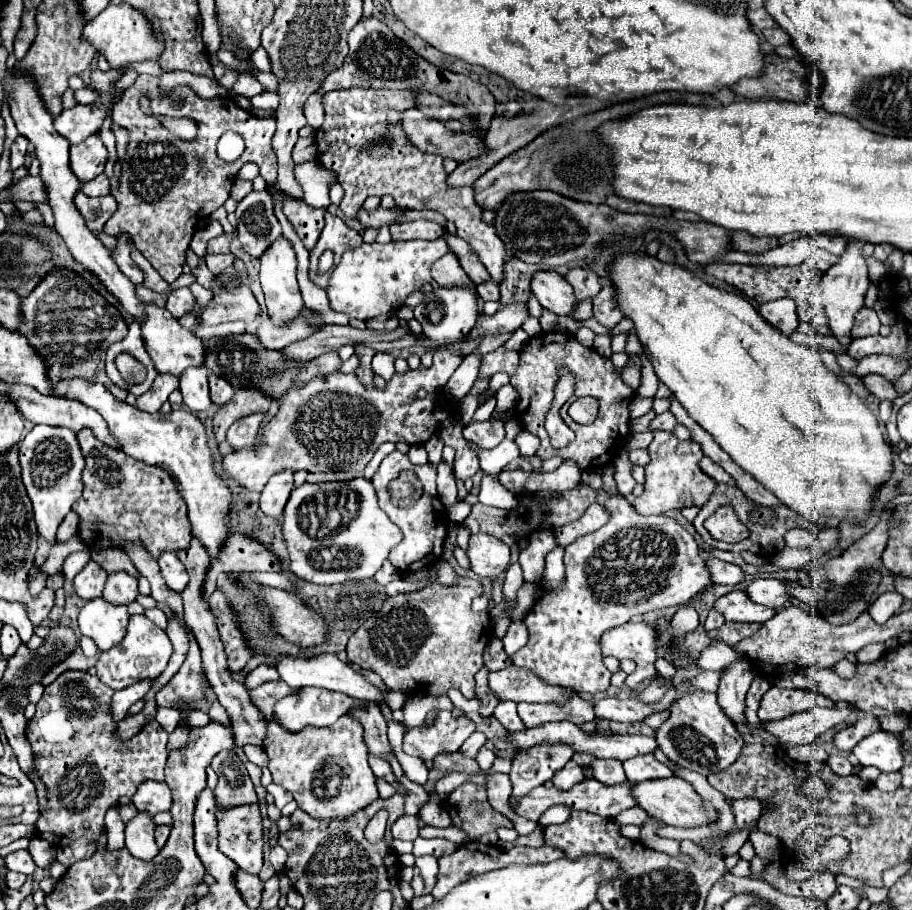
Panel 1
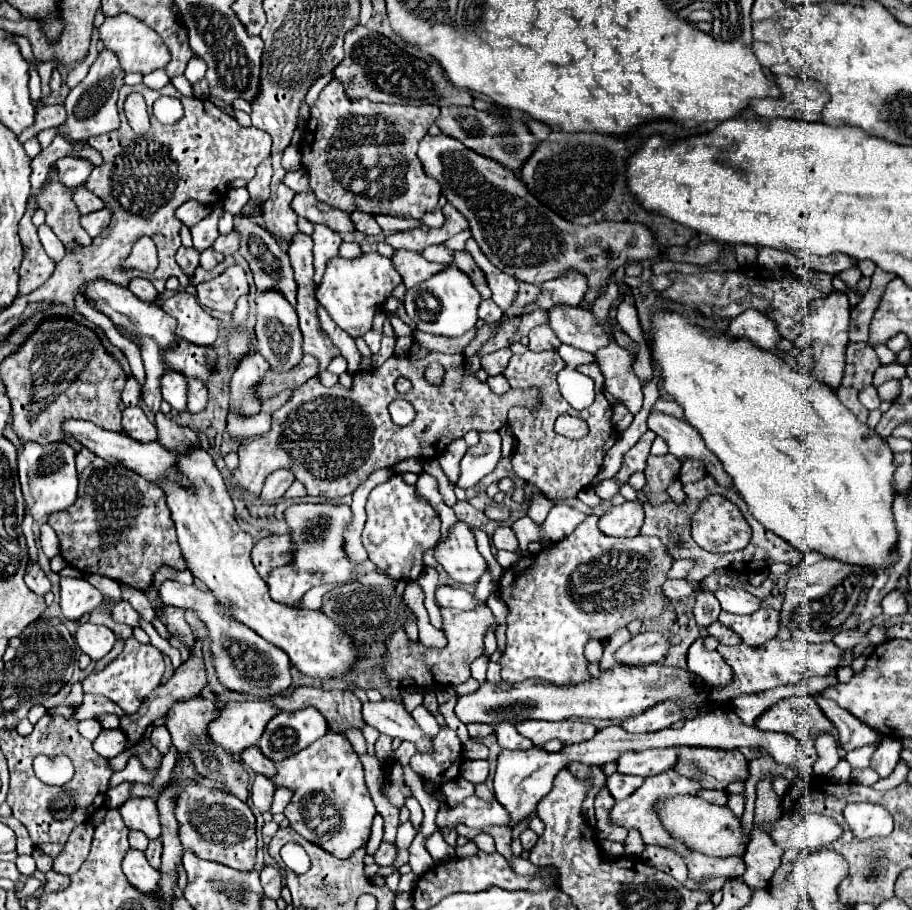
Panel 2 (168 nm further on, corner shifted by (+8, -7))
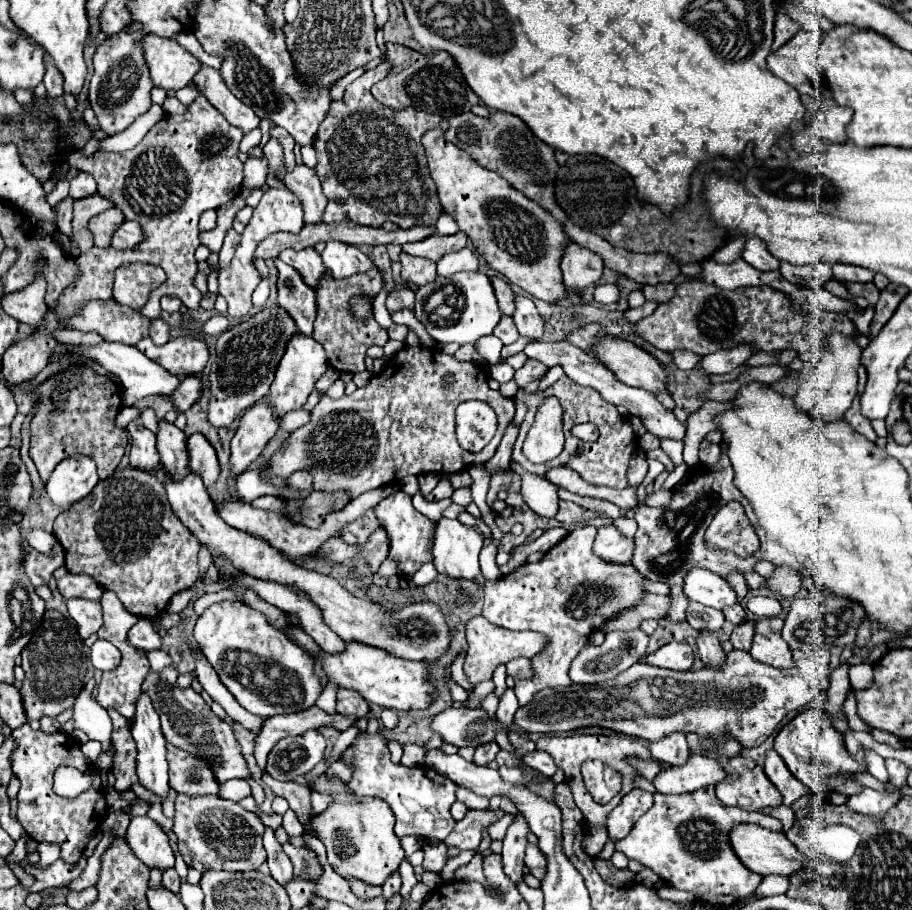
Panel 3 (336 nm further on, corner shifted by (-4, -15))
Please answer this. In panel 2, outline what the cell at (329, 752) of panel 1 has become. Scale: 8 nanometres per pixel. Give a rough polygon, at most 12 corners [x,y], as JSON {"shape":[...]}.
{"shape":[[328,730],[278,762],[284,816],[336,858],[366,846],[376,808],[360,758]]}

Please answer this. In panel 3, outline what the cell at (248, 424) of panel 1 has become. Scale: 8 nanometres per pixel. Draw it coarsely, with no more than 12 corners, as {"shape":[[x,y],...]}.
{"shape":[[292,410],[280,418],[280,430],[292,432],[310,420],[310,412]]}

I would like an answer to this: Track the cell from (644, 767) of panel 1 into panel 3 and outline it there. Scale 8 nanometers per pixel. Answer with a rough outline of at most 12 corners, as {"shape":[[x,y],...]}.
{"shape":[[628,792],[608,816],[610,838],[624,838],[652,806],[652,792]]}

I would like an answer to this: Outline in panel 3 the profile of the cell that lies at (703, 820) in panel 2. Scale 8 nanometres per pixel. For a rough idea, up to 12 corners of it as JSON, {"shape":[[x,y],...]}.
{"shape":[[736,824],[730,846],[760,876],[790,876],[806,866],[784,836]]}

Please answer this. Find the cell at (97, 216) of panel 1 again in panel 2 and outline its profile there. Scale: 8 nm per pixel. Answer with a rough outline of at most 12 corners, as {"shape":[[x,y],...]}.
{"shape":[[108,208],[82,216],[82,228],[96,238],[110,224]]}

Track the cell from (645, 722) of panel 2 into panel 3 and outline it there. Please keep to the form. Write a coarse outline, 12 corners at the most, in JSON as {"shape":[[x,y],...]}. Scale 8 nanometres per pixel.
{"shape":[[672,732],[650,744],[650,754],[666,764],[690,756],[686,736]]}

